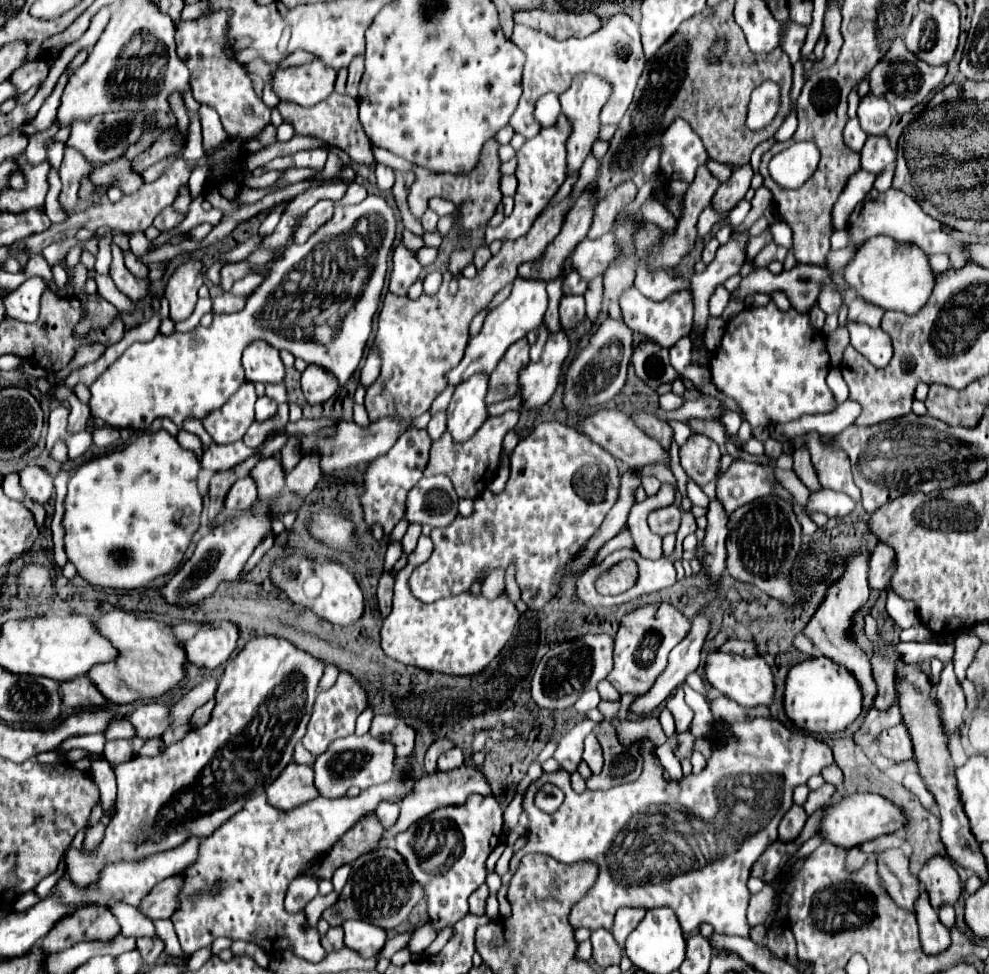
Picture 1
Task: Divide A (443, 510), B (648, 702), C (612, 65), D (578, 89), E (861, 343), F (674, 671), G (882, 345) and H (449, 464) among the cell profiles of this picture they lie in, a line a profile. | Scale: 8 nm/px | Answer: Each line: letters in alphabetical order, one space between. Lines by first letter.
A
B F
C
D
E G
H

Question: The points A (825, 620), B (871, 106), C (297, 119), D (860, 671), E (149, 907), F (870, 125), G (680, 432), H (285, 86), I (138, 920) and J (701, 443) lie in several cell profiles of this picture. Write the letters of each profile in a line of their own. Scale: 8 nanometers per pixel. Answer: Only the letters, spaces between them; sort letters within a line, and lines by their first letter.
A D
B F
C
E
G
H
I
J

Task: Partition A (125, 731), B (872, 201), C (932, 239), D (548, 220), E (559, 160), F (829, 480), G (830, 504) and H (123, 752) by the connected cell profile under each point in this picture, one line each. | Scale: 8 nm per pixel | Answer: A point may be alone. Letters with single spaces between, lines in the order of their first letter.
A
B C
D
E
F
G
H

